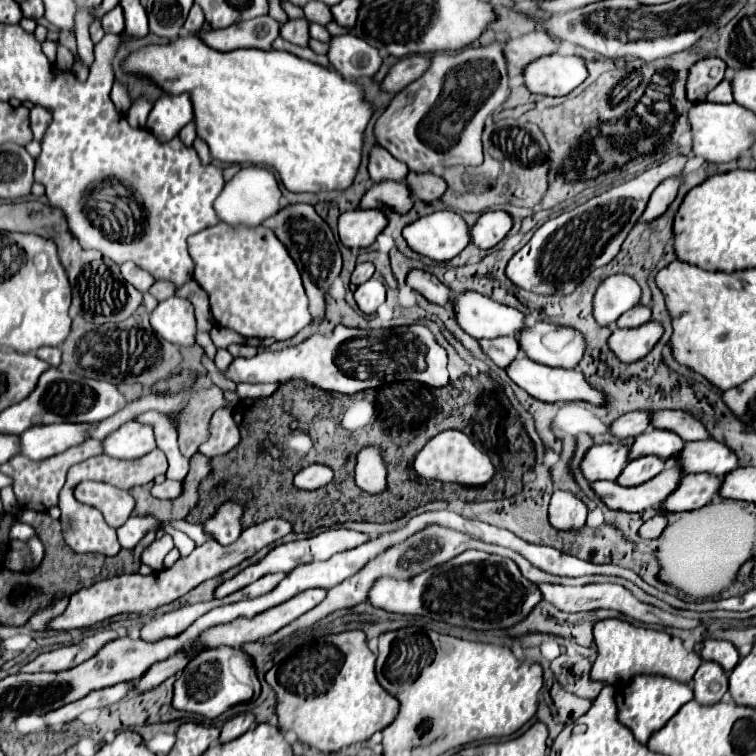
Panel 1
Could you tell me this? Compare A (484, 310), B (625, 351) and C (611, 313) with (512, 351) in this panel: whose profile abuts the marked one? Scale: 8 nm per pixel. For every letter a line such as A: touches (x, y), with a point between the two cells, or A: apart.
A: touches (498, 337)
B: apart
C: apart

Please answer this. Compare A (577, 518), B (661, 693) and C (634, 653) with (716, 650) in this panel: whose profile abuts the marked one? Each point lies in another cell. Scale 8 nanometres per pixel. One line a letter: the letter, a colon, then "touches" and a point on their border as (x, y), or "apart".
A: apart
B: apart
C: touches (699, 655)

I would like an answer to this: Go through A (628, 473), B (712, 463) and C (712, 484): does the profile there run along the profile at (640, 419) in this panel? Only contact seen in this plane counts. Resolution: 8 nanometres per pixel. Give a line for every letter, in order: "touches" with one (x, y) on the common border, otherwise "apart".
A: apart
B: apart
C: apart

